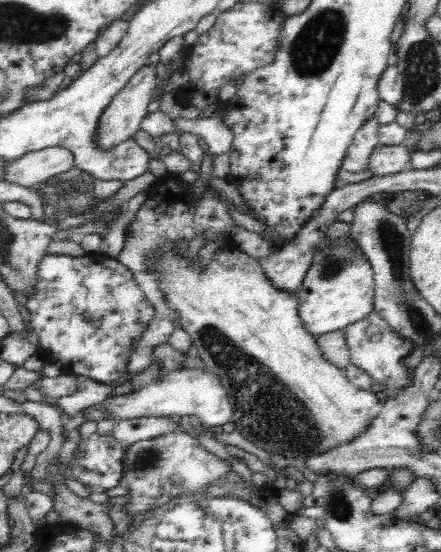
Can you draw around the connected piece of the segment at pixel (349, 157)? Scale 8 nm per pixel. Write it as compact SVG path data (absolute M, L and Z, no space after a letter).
M371 118L357 130L352 144L346 149L341 167L352 174L362 172L368 168L368 160L373 148L378 142L379 124L376 119Z

